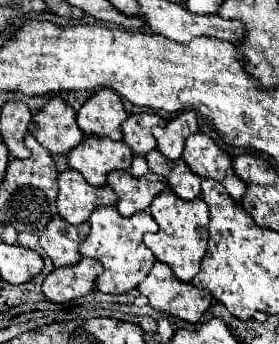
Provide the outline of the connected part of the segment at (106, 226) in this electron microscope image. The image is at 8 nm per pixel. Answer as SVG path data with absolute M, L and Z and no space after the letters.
M96 207L88 221L92 229L90 235L80 243L80 253L84 257L98 259L104 267L104 273L96 279L96 287L102 293L126 293L138 287L156 261L152 251L144 245L142 237L148 231L156 231L158 223L150 217L148 211L134 213L132 217L122 217L116 207Z

